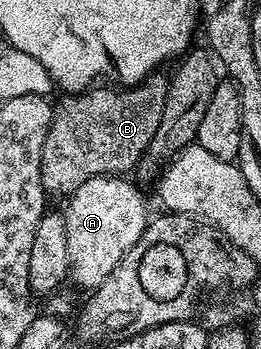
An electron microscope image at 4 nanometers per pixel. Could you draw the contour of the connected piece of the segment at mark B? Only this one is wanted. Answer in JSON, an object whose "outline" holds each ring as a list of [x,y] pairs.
{"outline":[[[157,70],[152,73],[152,75],[148,76],[144,79],[144,81],[141,84],[133,84],[131,86],[93,86],[88,89],[87,92],[77,92],[75,94],[64,94],[61,95],[59,98],[60,101],[55,101],[55,103],[52,104],[52,117],[50,118],[50,126],[46,130],[46,142],[42,142],[42,146],[40,147],[40,181],[42,182],[42,186],[44,187],[45,193],[49,197],[52,196],[61,196],[61,198],[67,198],[72,195],[72,192],[74,190],[78,190],[78,186],[82,186],[82,182],[86,182],[90,178],[98,178],[99,176],[120,176],[121,174],[128,174],[128,171],[131,170],[132,167],[135,166],[136,163],[140,160],[140,155],[143,157],[145,153],[147,153],[148,147],[150,146],[150,142],[154,138],[154,130],[158,130],[158,122],[162,118],[162,106],[166,102],[166,90],[168,89],[168,82],[169,77],[167,75],[163,76],[163,71]]]}

